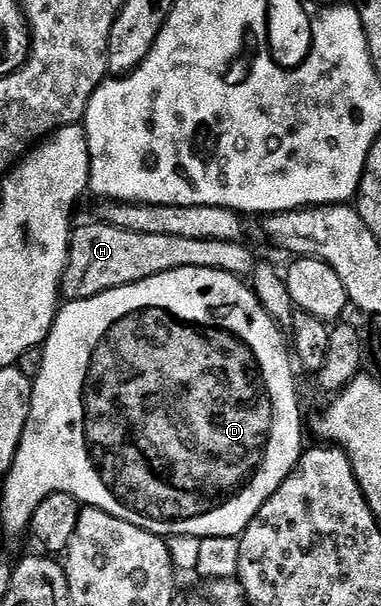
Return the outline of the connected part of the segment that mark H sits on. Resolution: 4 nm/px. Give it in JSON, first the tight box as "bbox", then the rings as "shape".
{"bbox":[60,221,248,300],"shape":[[[97,221],[88,223],[85,227],[77,226],[74,238],[68,252],[68,264],[64,270],[64,276],[60,279],[60,289],[65,300],[89,299],[98,297],[110,289],[125,287],[131,283],[142,281],[146,277],[154,277],[158,273],[166,273],[170,269],[182,269],[183,267],[217,267],[231,275],[247,276],[248,251],[243,242],[214,241],[213,239],[195,239],[194,237],[158,237],[146,233],[134,233],[121,227],[114,227],[111,223]]]}

